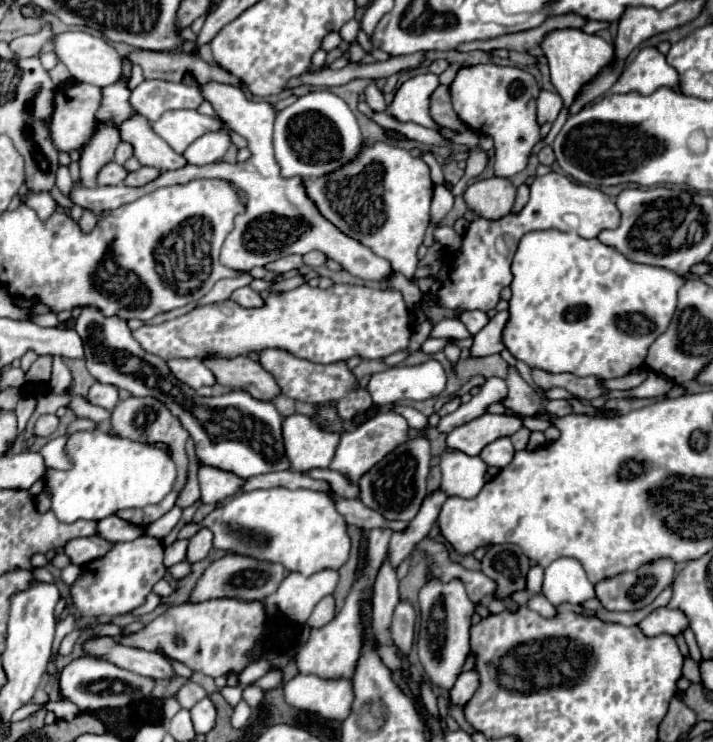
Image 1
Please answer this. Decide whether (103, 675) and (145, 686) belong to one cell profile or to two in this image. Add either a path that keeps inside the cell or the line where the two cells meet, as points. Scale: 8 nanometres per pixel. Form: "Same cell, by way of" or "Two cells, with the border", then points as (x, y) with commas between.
Same cell, by way of (124, 676)

